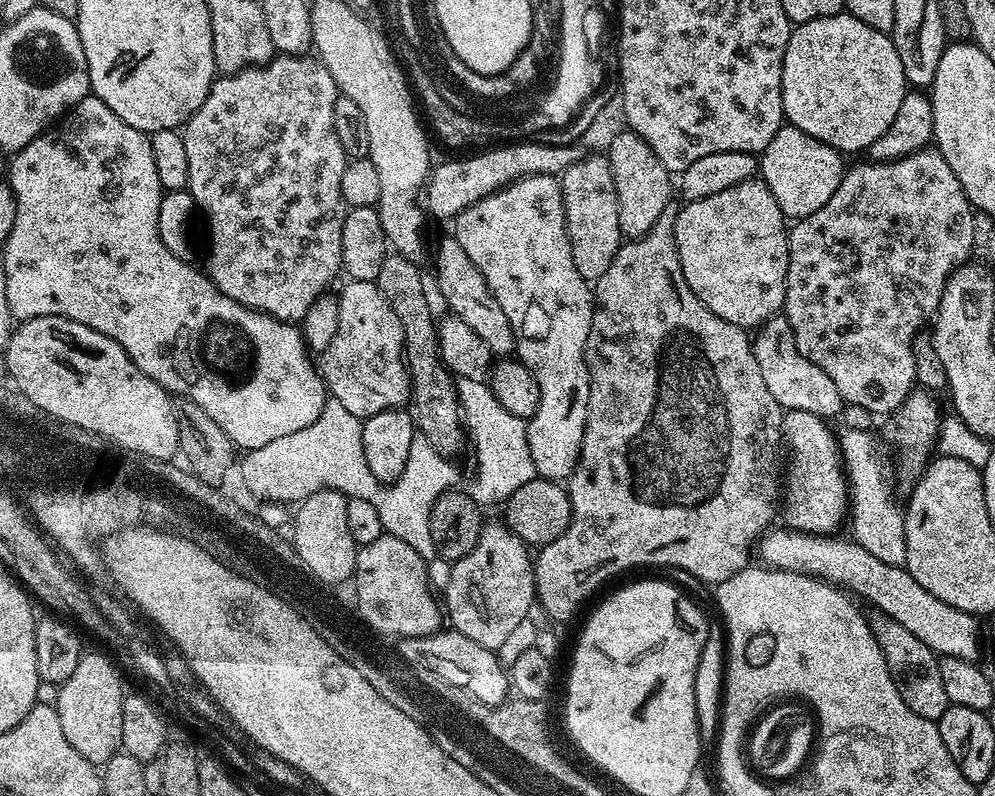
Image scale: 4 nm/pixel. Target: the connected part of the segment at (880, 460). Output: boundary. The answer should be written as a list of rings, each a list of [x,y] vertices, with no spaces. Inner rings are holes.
[[[848,428],[844,433],[839,433],[838,443],[840,452],[848,452],[842,463],[850,489],[851,539],[878,558],[889,562],[903,561],[906,550],[904,514],[901,505],[892,501],[892,492],[888,489],[890,468],[884,465],[884,456],[875,438],[860,428]]]

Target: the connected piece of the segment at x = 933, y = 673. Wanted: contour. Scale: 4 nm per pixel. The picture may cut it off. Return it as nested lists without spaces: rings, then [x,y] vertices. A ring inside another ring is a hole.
[[[883,614],[871,617],[872,632],[876,636],[878,646],[886,658],[886,666],[890,670],[892,680],[898,686],[898,694],[902,694],[902,702],[918,714],[918,718],[926,718],[938,722],[942,714],[946,714],[949,702],[946,698],[946,689],[942,686],[942,670],[940,661],[935,652],[930,651],[906,626],[898,626],[894,618]]]

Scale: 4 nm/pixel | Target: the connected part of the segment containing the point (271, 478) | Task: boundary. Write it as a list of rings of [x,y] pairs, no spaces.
[[[331,398],[325,399],[322,414],[310,426],[306,426],[302,430],[294,430],[294,434],[285,434],[283,438],[274,438],[274,442],[266,442],[266,446],[262,446],[261,448],[254,448],[245,451],[243,453],[244,461],[242,461],[240,464],[240,475],[238,475],[239,479],[242,481],[243,487],[245,489],[249,488],[249,490],[257,496],[257,501],[275,502],[285,506],[295,505],[297,502],[305,500],[305,498],[310,494],[322,491],[323,488],[329,488],[335,492],[340,492],[349,498],[363,498],[365,502],[370,502],[374,506],[378,506],[378,514],[382,518],[382,526],[384,527],[385,533],[387,533],[387,535],[393,536],[394,538],[402,538],[402,542],[406,542],[410,546],[414,546],[414,550],[418,550],[418,554],[423,558],[423,560],[425,560],[425,562],[432,562],[432,560],[435,561],[437,559],[436,547],[430,538],[430,526],[428,525],[430,510],[434,506],[436,499],[438,499],[443,492],[455,489],[457,485],[459,485],[456,484],[460,480],[459,470],[456,469],[454,465],[452,465],[455,463],[453,463],[449,457],[443,456],[441,452],[436,450],[434,446],[430,444],[426,437],[418,434],[410,446],[410,458],[406,462],[406,466],[402,470],[402,474],[393,483],[384,484],[378,478],[374,478],[374,474],[370,470],[370,465],[366,462],[366,454],[364,453],[364,447],[362,446],[362,434],[360,433],[361,427],[361,417],[350,414],[350,410],[346,410],[346,406],[342,406],[342,402],[338,402],[337,400],[333,400]]]

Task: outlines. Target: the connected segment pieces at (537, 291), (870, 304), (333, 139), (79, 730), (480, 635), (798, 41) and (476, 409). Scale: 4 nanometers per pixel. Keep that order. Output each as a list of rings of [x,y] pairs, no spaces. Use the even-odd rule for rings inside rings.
[[[523,176],[521,180],[513,180],[474,202],[455,217],[455,224],[454,234],[458,242],[462,242],[474,266],[482,270],[482,278],[486,278],[494,298],[498,298],[498,306],[506,310],[506,318],[510,318],[513,328],[523,339],[525,336],[536,343],[535,367],[548,368],[552,360],[556,364],[568,364],[568,384],[540,384],[541,405],[547,406],[551,400],[577,400],[580,406],[587,405],[590,386],[584,347],[592,333],[594,292],[589,281],[584,280],[574,266],[559,179],[555,176]]]
[[[929,146],[897,160],[877,160],[863,162],[847,169],[834,196],[816,213],[797,219],[788,229],[788,273],[784,283],[783,315],[788,317],[790,328],[794,330],[794,342],[798,342],[798,350],[818,370],[823,370],[830,377],[830,382],[838,386],[838,394],[842,394],[845,405],[853,404],[864,412],[873,412],[879,418],[887,417],[895,412],[907,396],[914,391],[916,384],[916,363],[912,353],[914,338],[925,327],[924,324],[933,319],[940,305],[942,290],[946,286],[948,276],[961,264],[969,263],[972,247],[976,244],[976,216],[972,204],[966,198],[966,190],[962,190],[962,182],[958,182],[958,174],[950,170],[950,162],[942,158],[935,146]]]
[[[315,55],[273,56],[269,64],[258,64],[243,68],[241,72],[221,75],[213,80],[210,94],[196,113],[188,119],[182,129],[186,142],[186,158],[190,165],[190,178],[186,191],[191,194],[195,207],[204,211],[208,219],[208,232],[212,235],[212,249],[208,252],[208,268],[206,275],[212,279],[214,286],[226,294],[226,298],[234,298],[242,306],[252,308],[255,312],[264,312],[276,320],[300,322],[310,306],[319,296],[325,295],[332,284],[332,279],[342,272],[342,222],[346,205],[342,194],[342,174],[348,165],[348,155],[342,150],[342,142],[338,142],[338,130],[334,130],[334,102],[338,89],[334,78],[330,78],[330,70]]]
[[[85,651],[81,655],[74,674],[59,685],[60,692],[54,699],[54,707],[70,742],[78,754],[95,766],[103,764],[121,751],[122,742],[122,702],[126,695],[120,672],[100,652]]]
[[[485,523],[478,546],[451,565],[443,600],[447,619],[452,619],[451,627],[479,646],[498,650],[518,622],[529,619],[528,611],[537,603],[534,560],[528,552],[529,545],[521,542],[507,524]]]
[[[847,14],[814,18],[814,22],[793,27],[782,62],[784,119],[789,125],[810,134],[811,138],[836,148],[841,154],[863,153],[886,134],[886,126],[894,122],[894,114],[898,114],[898,106],[902,106],[905,91],[902,58],[898,58],[898,50],[889,33],[874,30],[866,26],[866,22],[858,22],[858,18]]]
[[[459,378],[456,380],[456,393],[462,405],[465,429],[470,433],[470,448],[476,451],[476,477],[472,485],[467,485],[466,491],[482,506],[503,505],[510,494],[518,490],[518,486],[526,486],[526,482],[537,479],[525,417],[516,416],[509,408],[502,406],[485,382]]]

